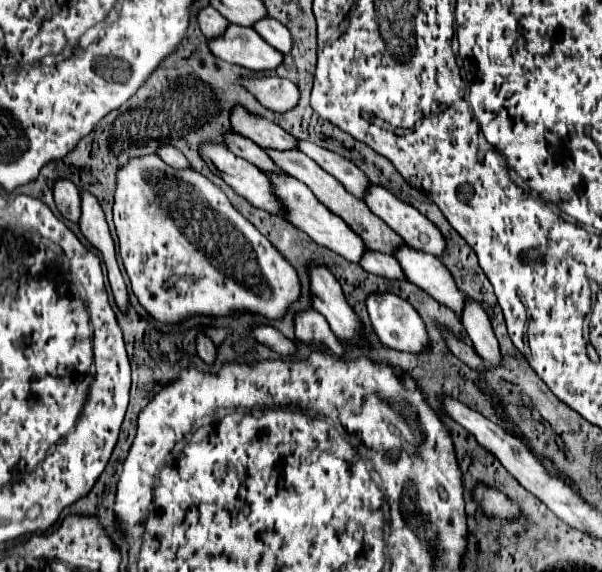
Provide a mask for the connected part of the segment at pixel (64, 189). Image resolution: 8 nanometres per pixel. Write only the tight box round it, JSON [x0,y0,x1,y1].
[54,179,80,223]

